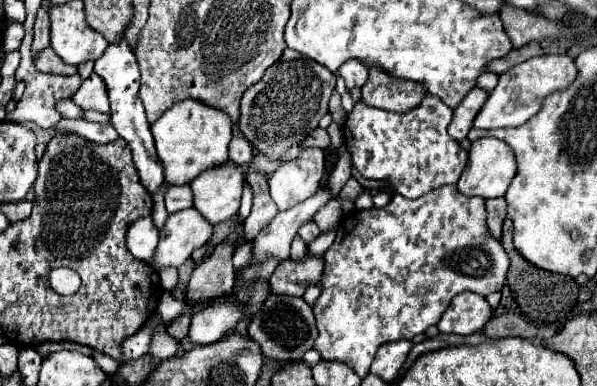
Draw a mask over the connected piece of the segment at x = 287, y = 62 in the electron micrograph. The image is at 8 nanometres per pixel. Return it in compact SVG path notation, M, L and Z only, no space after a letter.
M285 49L281 59L271 65L263 79L241 99L239 131L253 147L269 159L279 159L285 151L317 129L319 119L329 111L329 99L335 89L335 75L323 65L303 57L299 51Z

